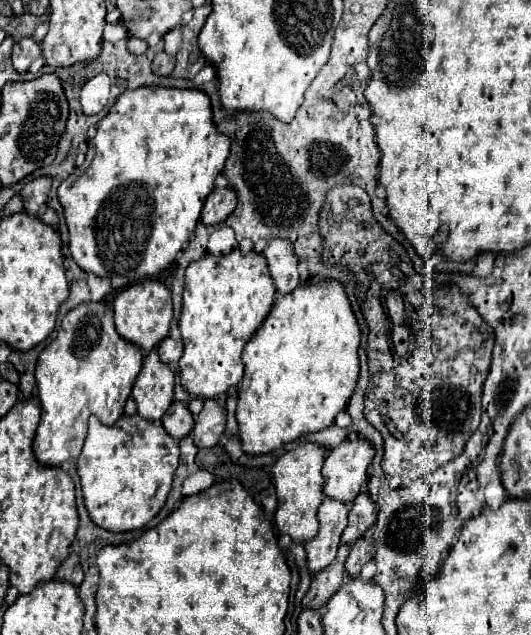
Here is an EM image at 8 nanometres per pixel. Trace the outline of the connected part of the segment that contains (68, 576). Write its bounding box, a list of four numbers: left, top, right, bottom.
[54,554,84,586]

